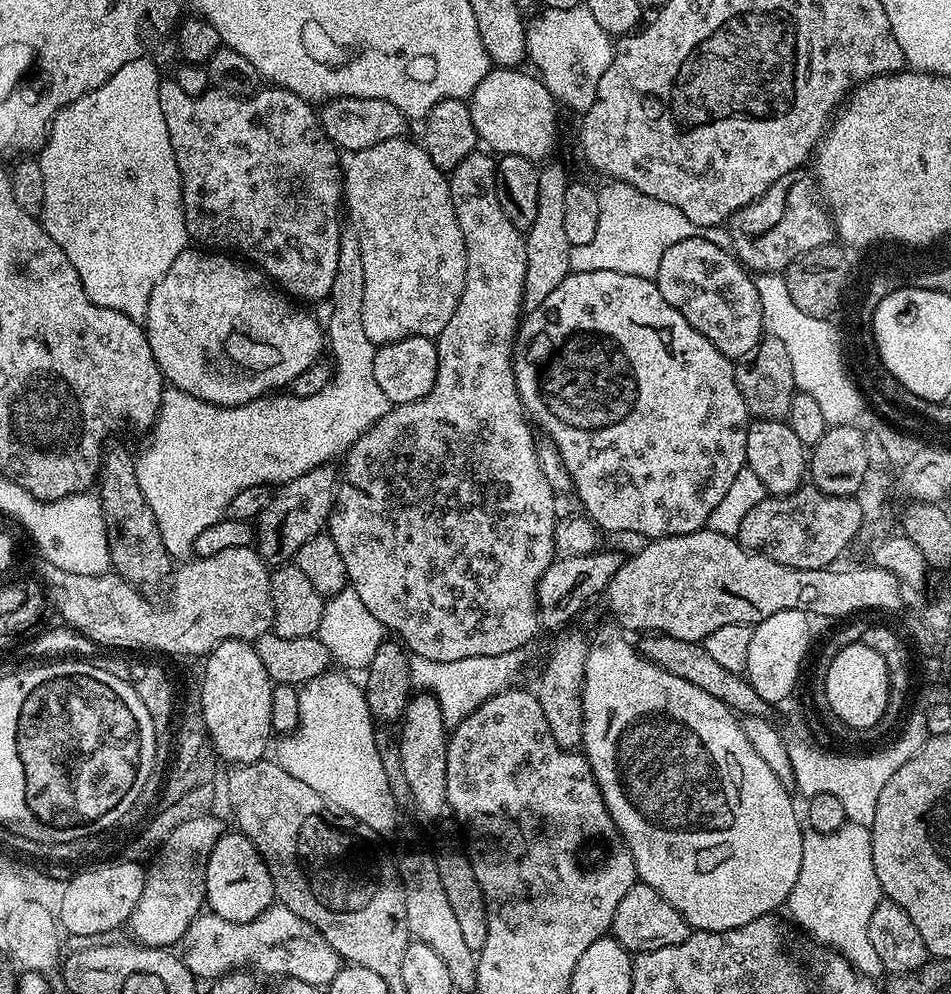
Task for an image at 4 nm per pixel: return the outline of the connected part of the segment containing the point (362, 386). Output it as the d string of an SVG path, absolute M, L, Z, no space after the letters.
M344 226L340 230L338 268L334 270L330 304L336 308L348 308L348 328L336 332L336 340L340 343L340 368L338 364L327 388L318 394L310 394L310 398L269 394L245 404L235 404L232 408L199 400L174 387L165 391L164 403L160 405L160 413L150 429L152 445L136 460L136 477L146 502L154 510L169 556L191 557L196 536L225 519L228 504L238 490L246 490L254 482L272 482L272 468L264 468L264 452L288 452L288 480L293 480L329 463L333 459L331 456L339 457L365 430L373 428L388 413L388 399L382 394L382 386L378 386L378 378L374 378L378 345L366 338L362 326L362 294L366 294L366 273L362 270L358 234L351 226Z

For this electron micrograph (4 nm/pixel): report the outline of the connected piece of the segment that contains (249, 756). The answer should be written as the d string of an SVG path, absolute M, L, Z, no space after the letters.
M227 640L208 653L204 664L204 681L198 695L204 710L204 725L212 750L228 766L253 764L265 759L272 731L272 690L274 684L266 672L255 647L247 640Z

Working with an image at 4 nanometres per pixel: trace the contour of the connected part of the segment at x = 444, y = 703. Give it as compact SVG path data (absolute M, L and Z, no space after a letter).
M523 651L507 652L497 656L458 658L458 662L434 662L421 656L412 656L408 661L413 689L436 699L444 723L455 726L462 723L475 708L482 707L497 692L503 692L513 683L524 664Z

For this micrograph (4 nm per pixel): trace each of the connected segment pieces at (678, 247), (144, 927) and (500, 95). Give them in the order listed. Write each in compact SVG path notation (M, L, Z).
M699 234L682 238L682 242L674 242L674 246L662 254L654 279L662 298L666 298L666 302L670 302L670 306L674 306L674 310L678 310L678 314L682 314L682 318L686 318L686 322L690 322L690 326L694 326L694 330L705 336L727 359L739 362L751 356L760 345L760 337L765 335L765 331L758 286L753 273L728 248L715 245Z
M215 815L199 816L184 822L170 834L170 838L151 861L144 877L142 898L134 906L127 927L132 928L131 939L145 948L168 948L181 943L194 918L205 907L204 883L208 856L214 850L226 828Z
M492 66L467 97L466 103L474 130L493 153L524 156L533 162L543 161L556 144L556 105L551 92L540 78L531 72L520 72L516 66Z

